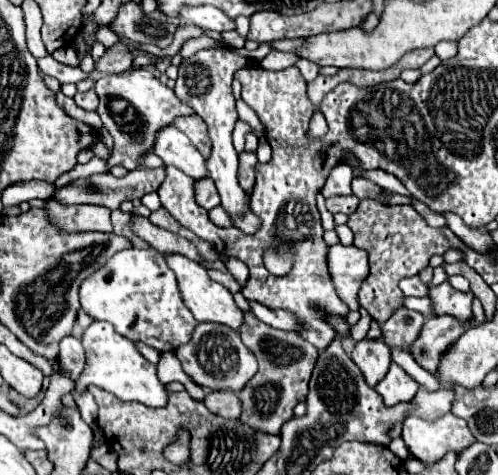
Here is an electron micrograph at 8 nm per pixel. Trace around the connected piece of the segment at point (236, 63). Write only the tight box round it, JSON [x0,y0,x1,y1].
[175,49,259,233]

